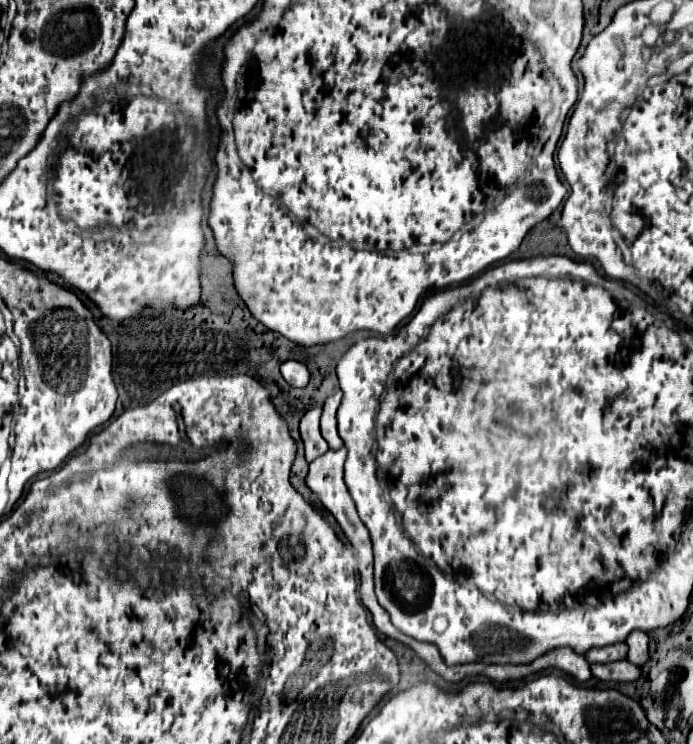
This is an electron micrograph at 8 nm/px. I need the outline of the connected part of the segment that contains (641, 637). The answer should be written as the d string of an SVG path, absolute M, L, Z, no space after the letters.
M631 633L631 635L629 635L629 641L627 641L627 645L629 645L629 655L627 655L627 659L629 659L633 665L641 667L641 665L645 665L645 663L649 661L647 643L649 643L649 639L647 639L645 633Z

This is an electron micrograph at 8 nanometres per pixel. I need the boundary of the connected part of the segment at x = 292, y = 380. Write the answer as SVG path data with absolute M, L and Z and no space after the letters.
M285 361L281 365L281 375L291 387L305 387L309 383L309 371L299 361Z

